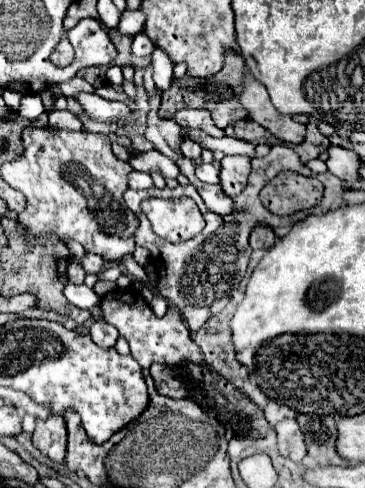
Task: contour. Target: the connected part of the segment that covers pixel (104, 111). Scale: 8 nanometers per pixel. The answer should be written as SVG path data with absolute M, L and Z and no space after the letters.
M80 92L76 96L76 100L84 106L84 110L88 112L90 118L94 120L112 120L118 116L126 116L130 112L130 108L124 102L112 102L112 100L104 100L96 94L84 94Z

